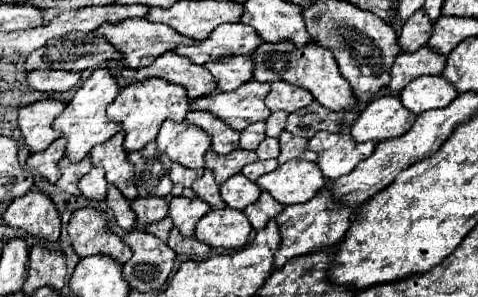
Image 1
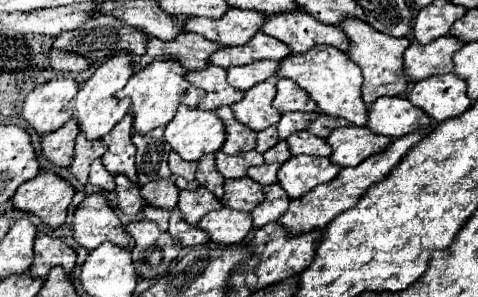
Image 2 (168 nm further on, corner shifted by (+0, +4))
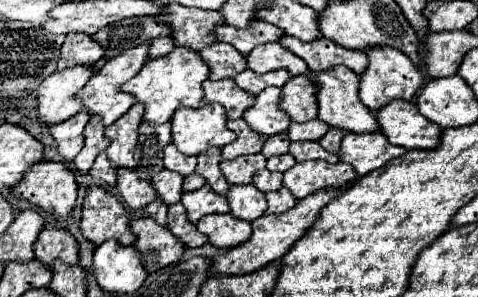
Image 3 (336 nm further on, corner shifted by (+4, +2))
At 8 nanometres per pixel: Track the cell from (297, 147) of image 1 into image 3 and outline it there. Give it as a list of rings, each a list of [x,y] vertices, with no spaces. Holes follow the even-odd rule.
[[[292,142],[290,144],[290,154],[296,158],[296,162],[316,160],[316,158],[322,158],[330,164],[338,162],[338,156],[326,152],[322,146],[318,146],[318,142]]]

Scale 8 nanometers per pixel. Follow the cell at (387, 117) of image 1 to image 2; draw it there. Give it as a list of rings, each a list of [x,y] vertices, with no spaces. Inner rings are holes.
[[[404,96],[378,98],[368,112],[368,128],[376,134],[386,134],[392,138],[402,138],[410,132],[426,130],[430,122],[430,116],[410,104],[410,100]]]

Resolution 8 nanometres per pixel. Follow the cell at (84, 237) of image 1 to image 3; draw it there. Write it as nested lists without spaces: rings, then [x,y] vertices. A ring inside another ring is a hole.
[[[90,186],[82,204],[80,232],[94,246],[100,246],[106,240],[116,240],[124,246],[134,242],[134,236],[128,230],[128,212],[118,202],[118,198],[102,186]]]

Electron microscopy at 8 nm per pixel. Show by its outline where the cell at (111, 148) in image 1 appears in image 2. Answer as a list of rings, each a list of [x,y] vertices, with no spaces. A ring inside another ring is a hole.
[[[126,114],[102,140],[108,144],[108,152],[102,156],[102,162],[112,174],[126,174],[132,182],[138,182],[134,154],[136,146],[132,144],[132,114]]]

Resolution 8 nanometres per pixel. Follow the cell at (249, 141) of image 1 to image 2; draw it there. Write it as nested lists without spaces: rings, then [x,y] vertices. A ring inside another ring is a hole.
[[[276,126],[272,128],[266,128],[262,132],[258,132],[258,144],[256,144],[256,152],[264,152],[268,148],[272,148],[274,144],[278,144],[280,138],[278,138],[278,132],[276,132]]]

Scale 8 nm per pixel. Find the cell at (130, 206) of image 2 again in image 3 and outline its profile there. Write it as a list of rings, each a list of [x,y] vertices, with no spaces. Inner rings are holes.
[[[118,168],[118,184],[116,184],[120,196],[124,198],[126,206],[130,210],[138,210],[148,206],[154,198],[156,192],[148,180],[140,180],[134,170],[128,168]]]

